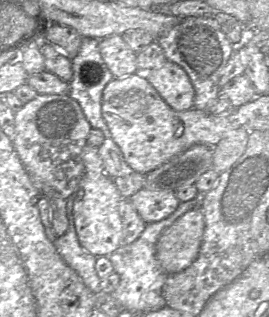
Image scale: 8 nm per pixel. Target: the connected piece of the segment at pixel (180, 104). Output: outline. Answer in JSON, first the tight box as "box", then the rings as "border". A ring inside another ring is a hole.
{"box":[145,60,195,111],"border":[[[166,60],[162,67],[145,73],[149,83],[175,111],[194,108],[195,90],[186,71]]]}

